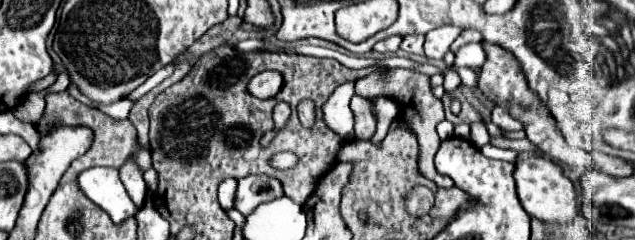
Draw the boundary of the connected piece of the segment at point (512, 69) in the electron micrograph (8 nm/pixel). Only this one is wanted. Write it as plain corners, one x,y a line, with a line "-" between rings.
484,43
484,51
486,51
486,63
482,65
480,73
478,73
478,89
496,105
504,105
514,117
518,117
524,125
526,125
526,139
530,143
534,143
538,149
542,149
546,155
550,155
554,161
562,161
568,165
580,165
578,161
578,153
574,153
566,141
562,139
562,135
556,129
556,121
552,119
552,115
548,113
548,109
532,95
532,91
528,89
528,81
524,79
524,73
518,65
518,61
504,49

